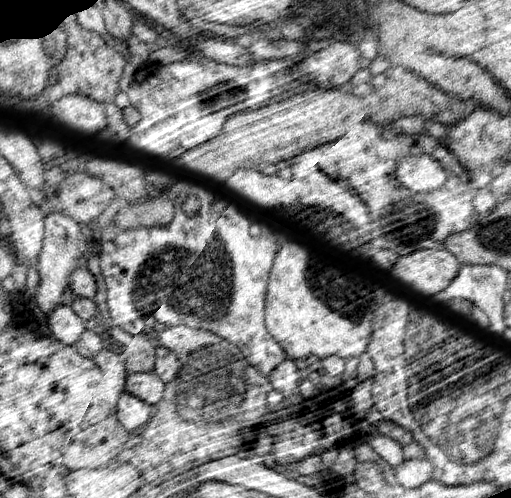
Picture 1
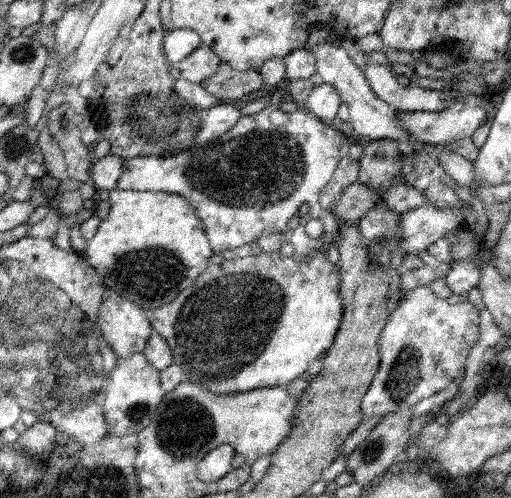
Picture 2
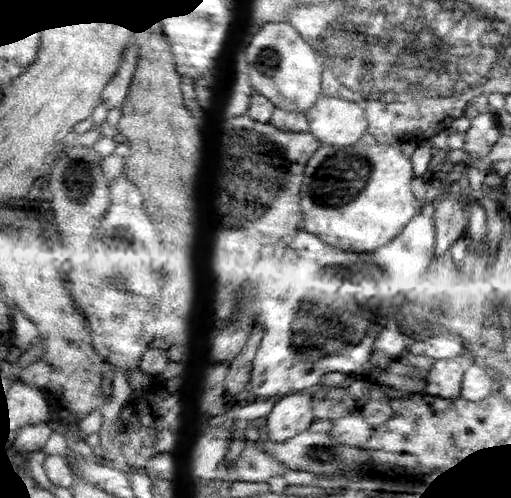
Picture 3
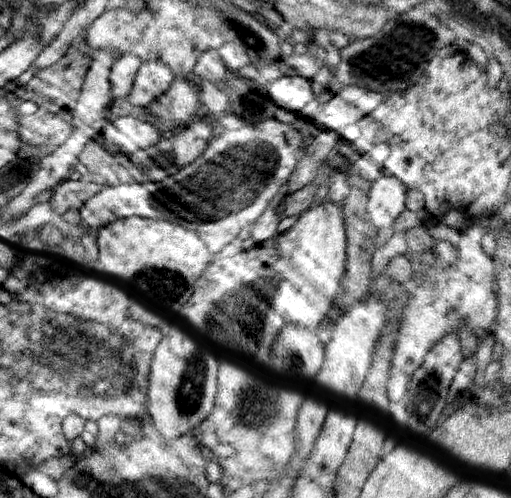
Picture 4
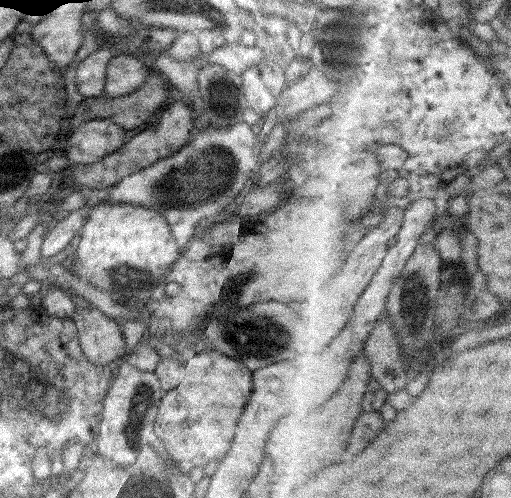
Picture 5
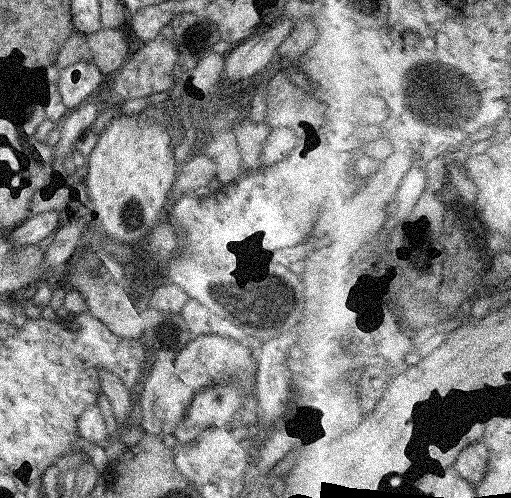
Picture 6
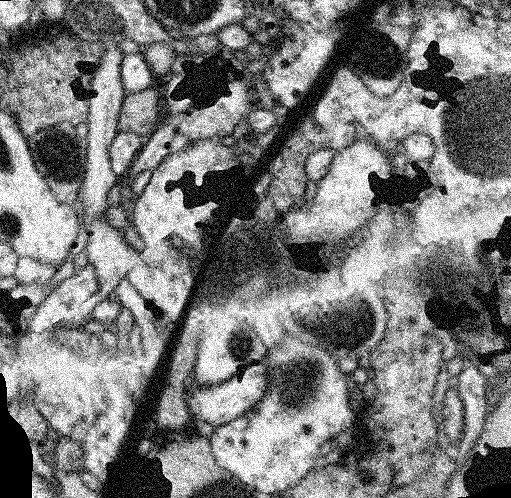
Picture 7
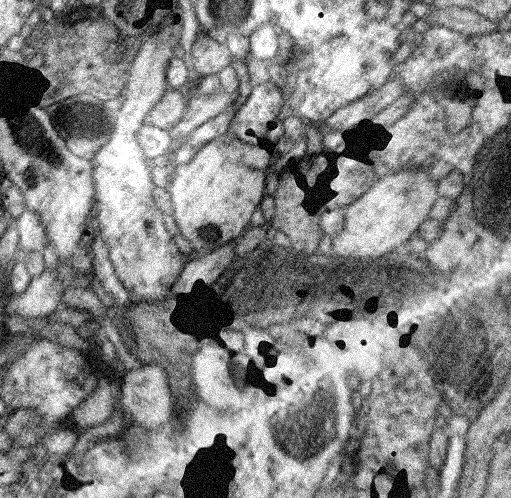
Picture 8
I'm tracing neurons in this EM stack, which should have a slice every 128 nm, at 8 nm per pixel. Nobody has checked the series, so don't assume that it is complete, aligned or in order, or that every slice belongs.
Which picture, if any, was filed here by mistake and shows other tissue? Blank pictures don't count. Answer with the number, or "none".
none

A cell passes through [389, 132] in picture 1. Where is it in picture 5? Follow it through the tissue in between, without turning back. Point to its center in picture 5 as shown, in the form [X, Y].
[204, 395]

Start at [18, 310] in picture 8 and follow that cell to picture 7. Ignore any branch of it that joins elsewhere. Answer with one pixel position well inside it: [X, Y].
[66, 301]

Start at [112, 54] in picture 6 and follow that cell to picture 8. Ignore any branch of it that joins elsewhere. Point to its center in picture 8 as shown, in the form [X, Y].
[167, 114]

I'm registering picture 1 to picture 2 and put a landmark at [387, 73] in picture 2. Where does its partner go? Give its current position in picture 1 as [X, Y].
[21, 249]

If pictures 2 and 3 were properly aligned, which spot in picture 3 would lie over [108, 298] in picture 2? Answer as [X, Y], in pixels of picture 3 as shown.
[363, 126]

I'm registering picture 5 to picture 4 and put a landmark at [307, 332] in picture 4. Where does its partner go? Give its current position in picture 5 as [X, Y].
[292, 316]

